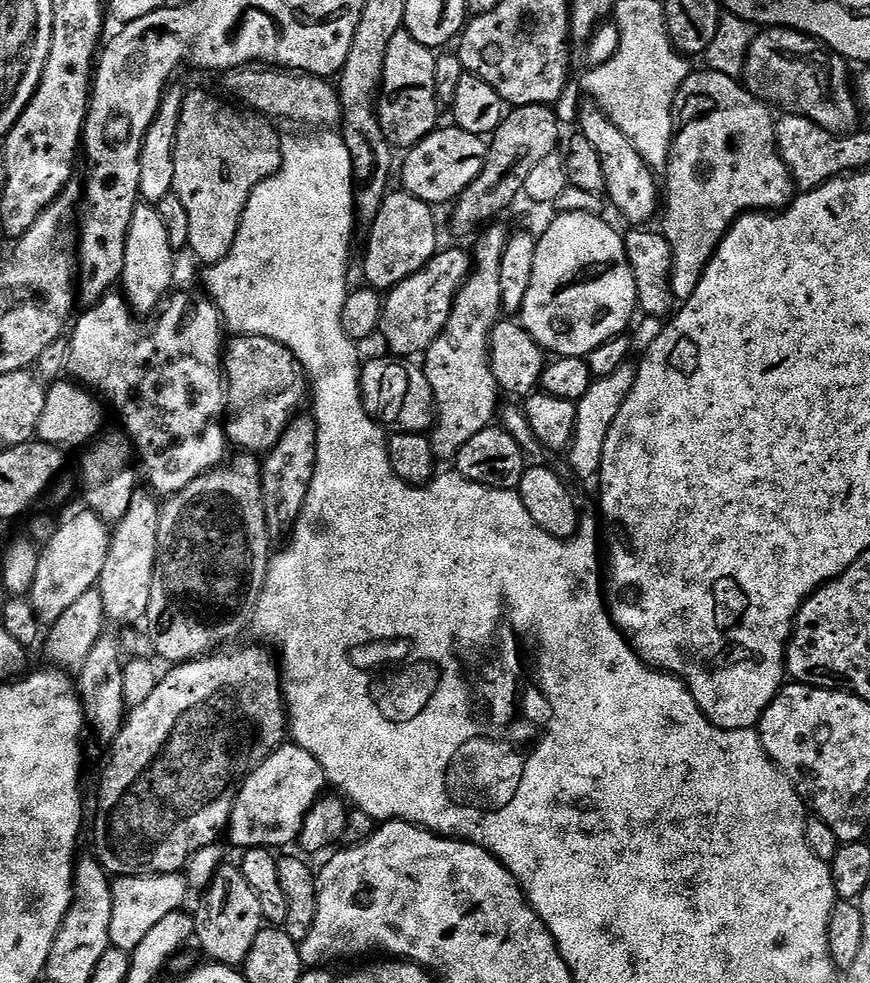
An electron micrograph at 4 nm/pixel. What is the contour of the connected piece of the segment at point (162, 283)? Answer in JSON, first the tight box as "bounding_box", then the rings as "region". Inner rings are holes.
{"bounding_box":[120,202,176,313],"region":[[[147,202],[137,203],[134,218],[130,218],[130,230],[126,234],[124,265],[120,275],[122,295],[133,313],[155,313],[168,299],[174,288],[172,283],[176,280],[176,256],[170,246],[170,237],[166,235],[159,207]]]}

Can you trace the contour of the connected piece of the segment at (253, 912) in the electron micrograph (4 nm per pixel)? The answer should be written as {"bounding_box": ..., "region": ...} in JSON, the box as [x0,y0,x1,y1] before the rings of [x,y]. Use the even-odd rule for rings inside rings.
{"bounding_box":[194,863,265,966],"region":[[[225,863],[223,868],[214,874],[208,888],[203,889],[204,901],[200,904],[200,909],[194,912],[195,917],[195,939],[200,940],[200,948],[208,955],[209,961],[229,966],[243,965],[244,960],[250,954],[250,946],[254,946],[254,938],[258,938],[260,929],[265,927],[262,906],[258,906],[258,894],[250,890],[246,878],[242,878],[239,867],[235,863]]]}

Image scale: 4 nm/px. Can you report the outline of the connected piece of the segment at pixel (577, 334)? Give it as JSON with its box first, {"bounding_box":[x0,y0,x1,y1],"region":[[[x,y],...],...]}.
{"bounding_box":[518,212,638,358],"region":[[[562,212],[555,218],[557,220],[544,233],[539,233],[536,242],[536,253],[534,254],[534,274],[530,277],[530,290],[526,293],[526,302],[522,302],[522,310],[518,313],[518,320],[525,330],[536,339],[536,343],[549,353],[556,352],[552,354],[555,354],[557,357],[582,356],[587,358],[594,349],[602,346],[602,342],[606,342],[615,336],[623,336],[629,331],[630,325],[633,323],[632,315],[635,314],[636,316],[638,312],[634,274],[630,270],[630,262],[626,258],[626,246],[624,245],[623,235],[619,231],[616,233],[600,217],[600,214],[596,212]]]}

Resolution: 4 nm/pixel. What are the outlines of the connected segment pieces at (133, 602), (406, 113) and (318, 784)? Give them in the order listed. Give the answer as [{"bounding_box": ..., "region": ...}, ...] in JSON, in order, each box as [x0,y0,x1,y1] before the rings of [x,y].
[{"bounding_box":[98,488,161,628],"region":[[[138,488],[130,507],[113,529],[111,550],[100,575],[98,591],[103,598],[105,619],[121,628],[134,626],[147,617],[150,588],[153,585],[153,568],[157,560],[157,536],[161,505],[157,497],[146,488]]]},{"bounding_box":[378,31,442,150],"region":[[[405,31],[394,34],[390,50],[386,52],[382,99],[378,104],[380,121],[384,133],[397,149],[407,150],[422,138],[436,131],[440,120],[442,101],[436,93],[436,57],[433,49],[414,42],[412,35]]]},{"bounding_box":[226,742,325,850],"region":[[[285,742],[246,778],[232,807],[232,818],[226,836],[237,850],[270,848],[280,850],[283,844],[295,845],[300,839],[306,814],[325,791],[322,766],[314,754],[306,754],[297,744]]]}]

